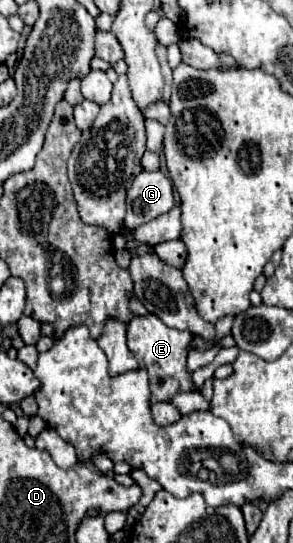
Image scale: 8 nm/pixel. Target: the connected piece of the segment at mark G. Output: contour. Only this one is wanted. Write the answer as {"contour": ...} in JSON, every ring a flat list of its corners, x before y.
{"contour":[[141,171,127,189,125,227,135,231,139,225,157,219,175,205,173,183,163,171]]}

